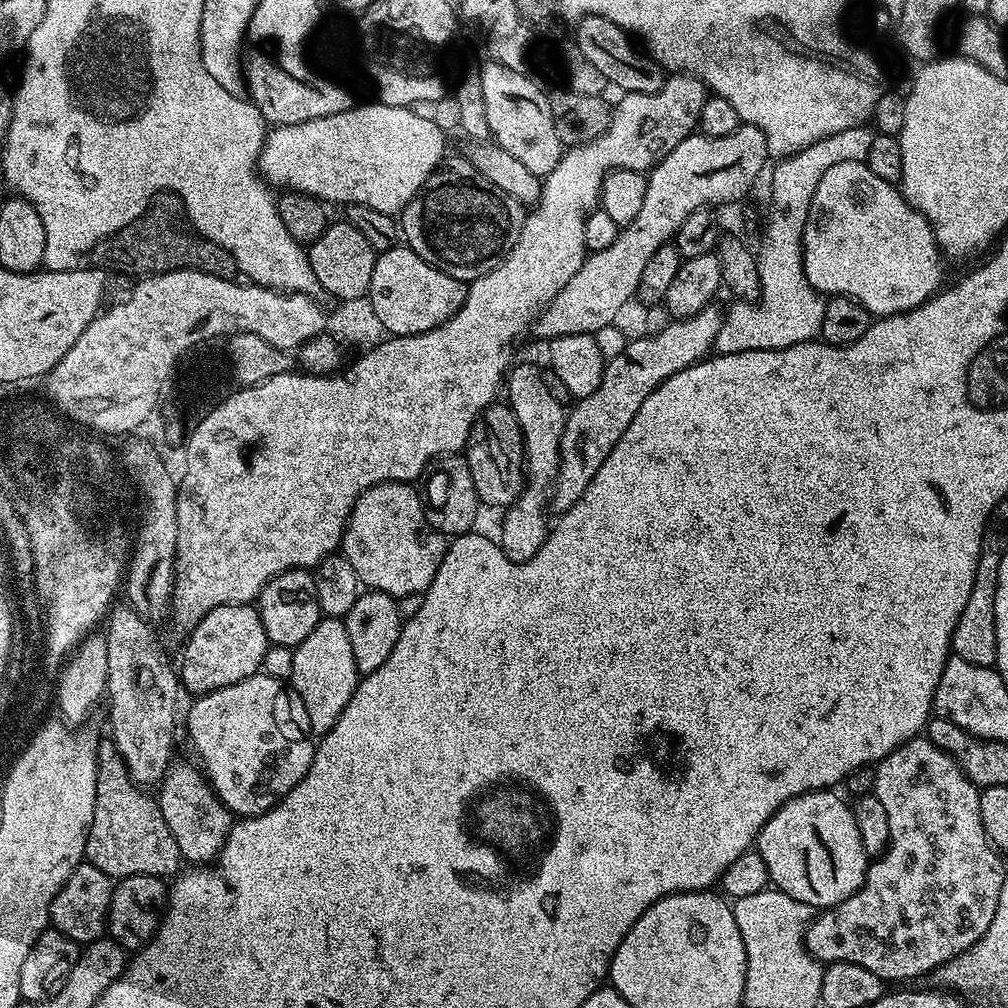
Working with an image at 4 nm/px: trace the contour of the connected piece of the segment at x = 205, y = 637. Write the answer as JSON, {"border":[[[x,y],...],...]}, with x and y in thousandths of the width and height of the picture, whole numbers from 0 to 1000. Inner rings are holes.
{"border":[[[237,599],[236,601],[216,601],[204,609],[190,626],[186,628],[183,639],[183,652],[177,655],[177,674],[184,688],[190,687],[191,691],[211,687],[224,681],[232,681],[244,673],[255,670],[261,664],[264,645],[266,644],[266,630],[260,621],[257,602],[250,599]]]}

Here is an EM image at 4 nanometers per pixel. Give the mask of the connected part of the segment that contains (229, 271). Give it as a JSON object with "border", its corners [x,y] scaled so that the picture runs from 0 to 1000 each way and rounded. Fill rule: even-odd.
{"border":[[[151,208],[132,222],[125,223],[113,233],[106,234],[101,240],[94,242],[89,251],[89,258],[96,266],[110,268],[112,271],[128,270],[131,276],[159,274],[163,270],[173,268],[192,268],[223,276],[235,273],[234,261],[227,250],[220,248],[220,244],[203,238],[197,232],[187,230],[175,226],[169,211]]]}

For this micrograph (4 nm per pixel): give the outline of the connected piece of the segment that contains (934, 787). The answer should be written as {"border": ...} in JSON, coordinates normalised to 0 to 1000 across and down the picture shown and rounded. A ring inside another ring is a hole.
{"border":[[[916,729],[900,734],[868,759],[865,781],[871,796],[875,796],[879,804],[880,814],[883,815],[881,843],[862,856],[856,881],[852,881],[850,885],[843,887],[843,891],[831,895],[827,900],[816,902],[813,907],[807,908],[798,922],[798,938],[802,940],[802,945],[818,958],[827,954],[847,954],[847,958],[855,958],[858,962],[863,962],[863,966],[871,966],[871,970],[878,974],[909,972],[920,964],[921,967],[928,965],[939,952],[944,952],[950,946],[962,942],[962,938],[966,938],[966,935],[970,935],[970,931],[974,931],[974,927],[982,923],[982,915],[986,915],[986,903],[990,903],[990,891],[994,887],[994,871],[998,867],[998,861],[992,854],[995,853],[993,846],[984,840],[984,836],[974,823],[974,807],[970,804],[973,783],[958,772],[955,764],[946,756],[946,752],[942,752],[942,748],[931,744],[931,740],[927,740],[927,736],[923,736]]]}

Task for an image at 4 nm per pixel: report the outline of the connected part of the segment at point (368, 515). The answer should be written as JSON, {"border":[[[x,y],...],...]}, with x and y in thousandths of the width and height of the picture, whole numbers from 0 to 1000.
{"border":[[[386,476],[364,484],[353,495],[339,537],[339,551],[346,556],[362,584],[381,587],[385,591],[420,589],[431,577],[435,562],[438,562],[442,533],[425,521],[421,500],[410,481]]]}

